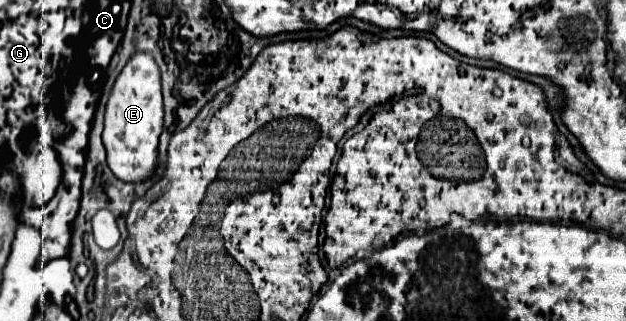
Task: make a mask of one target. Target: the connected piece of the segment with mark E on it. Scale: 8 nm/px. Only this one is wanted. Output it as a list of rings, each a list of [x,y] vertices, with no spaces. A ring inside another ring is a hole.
[[[135,52],[117,76],[105,110],[103,144],[107,148],[107,164],[117,178],[125,182],[141,182],[153,174],[161,126],[163,100],[159,66],[149,52]]]

